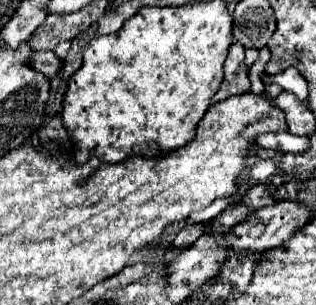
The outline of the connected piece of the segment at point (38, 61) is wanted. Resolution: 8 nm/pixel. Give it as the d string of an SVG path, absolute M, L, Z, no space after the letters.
M33 52L33 58L29 58L29 66L41 70L47 78L53 78L61 70L61 60L55 56L55 52Z

